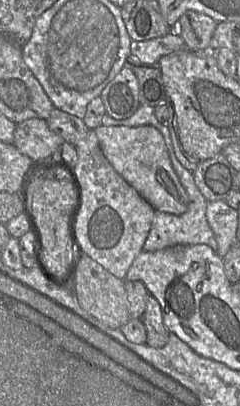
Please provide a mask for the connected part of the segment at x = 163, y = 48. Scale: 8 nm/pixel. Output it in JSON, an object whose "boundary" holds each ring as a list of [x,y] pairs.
{"boundary":[[[176,30],[169,34],[146,41],[131,42],[131,55],[144,64],[158,64],[168,54],[185,49],[185,42]]]}

